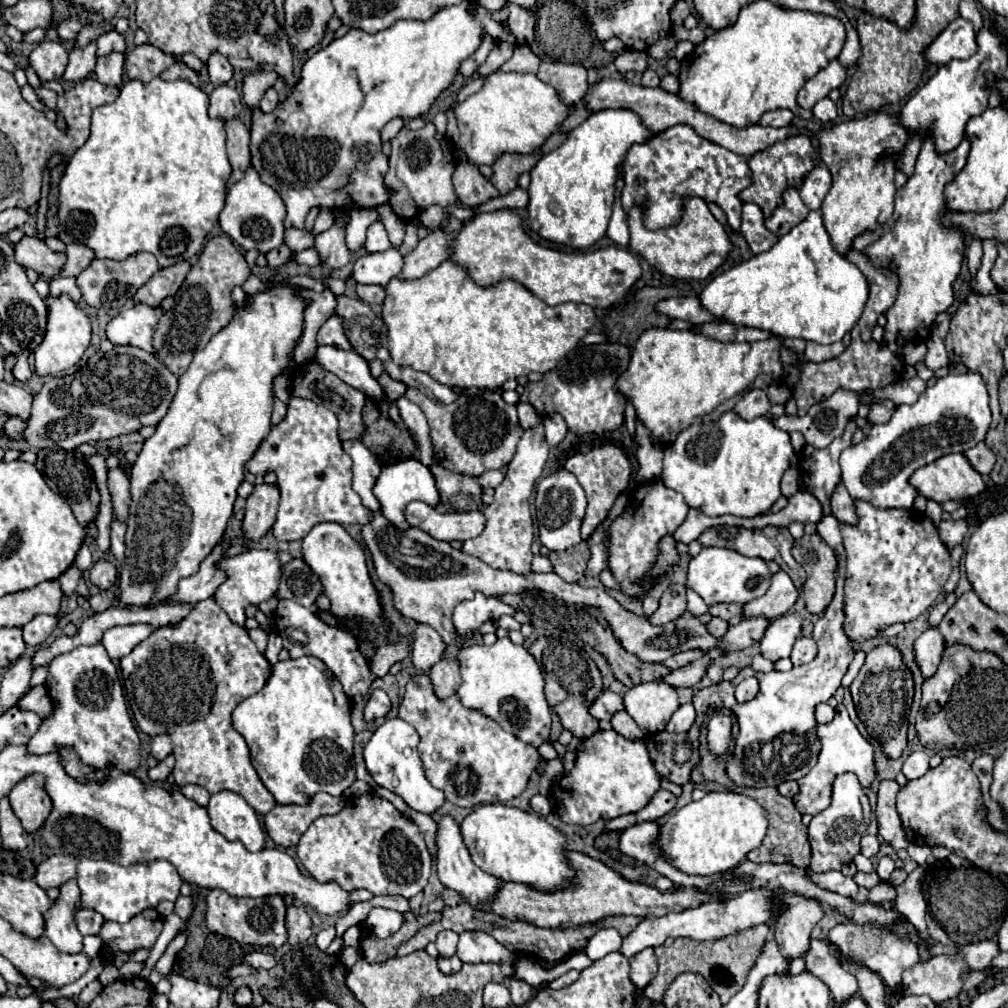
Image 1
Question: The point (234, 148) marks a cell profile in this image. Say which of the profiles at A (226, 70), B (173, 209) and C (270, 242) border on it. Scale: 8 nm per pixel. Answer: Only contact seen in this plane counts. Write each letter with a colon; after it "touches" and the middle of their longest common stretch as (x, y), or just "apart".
A: apart
B: touches (227, 155)
C: touches (240, 178)

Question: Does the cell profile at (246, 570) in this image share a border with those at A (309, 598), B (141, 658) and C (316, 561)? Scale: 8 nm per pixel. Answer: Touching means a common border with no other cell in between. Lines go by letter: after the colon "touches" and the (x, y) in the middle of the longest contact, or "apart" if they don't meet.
A: touches (279, 580)
B: touches (227, 614)
C: apart

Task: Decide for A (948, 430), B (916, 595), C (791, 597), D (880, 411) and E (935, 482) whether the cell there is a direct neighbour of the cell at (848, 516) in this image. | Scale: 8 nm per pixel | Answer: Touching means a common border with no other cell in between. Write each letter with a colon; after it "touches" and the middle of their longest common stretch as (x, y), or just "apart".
A: touches (847, 490)
B: touches (855, 514)
C: apart
D: apart
E: apart

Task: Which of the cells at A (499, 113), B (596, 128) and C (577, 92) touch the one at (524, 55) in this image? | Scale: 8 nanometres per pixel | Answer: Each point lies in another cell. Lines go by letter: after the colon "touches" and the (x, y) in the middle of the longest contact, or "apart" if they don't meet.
A: touches (517, 71)
B: apart
C: touches (538, 65)

